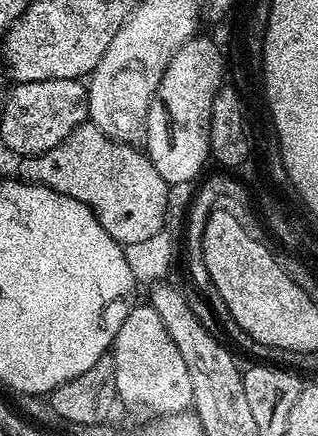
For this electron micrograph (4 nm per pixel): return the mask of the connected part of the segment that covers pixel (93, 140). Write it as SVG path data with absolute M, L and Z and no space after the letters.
M87 120L81 126L77 126L69 136L56 148L52 148L43 154L31 154L23 157L21 177L28 182L36 182L52 188L64 196L72 196L80 200L98 218L98 223L123 247L128 244L136 244L139 240L149 240L152 236L163 233L166 222L166 209L170 206L171 183L156 172L150 155L143 152L137 145L129 142L117 142L109 138L94 123Z

